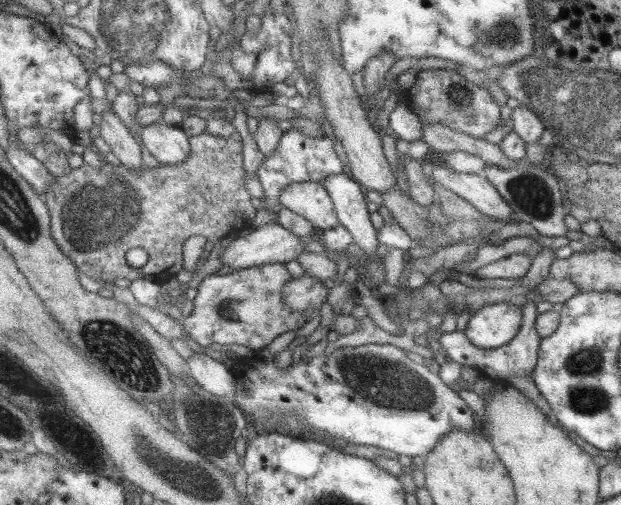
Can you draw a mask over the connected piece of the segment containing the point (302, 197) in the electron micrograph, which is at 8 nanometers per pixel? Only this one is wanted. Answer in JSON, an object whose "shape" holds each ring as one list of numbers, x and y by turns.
{"shape":[[316,181,287,184,278,203,309,220,318,230,326,231,339,223,327,190]]}

